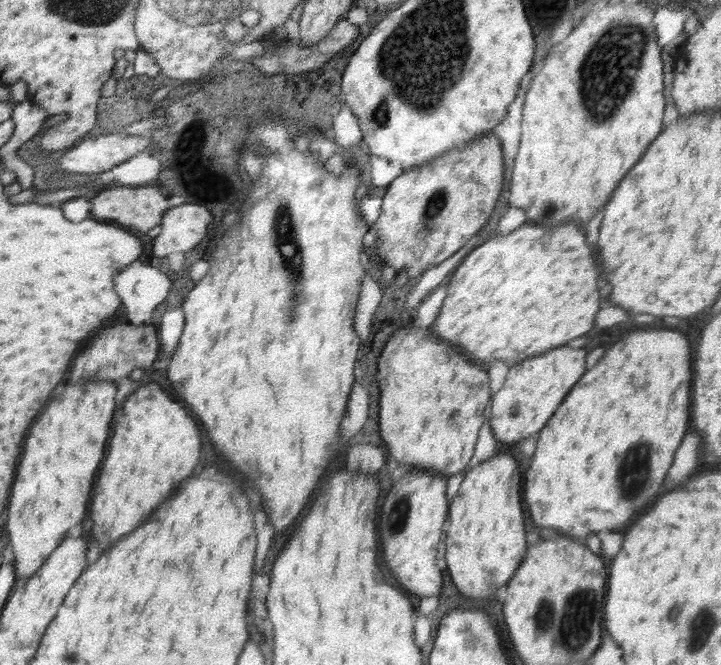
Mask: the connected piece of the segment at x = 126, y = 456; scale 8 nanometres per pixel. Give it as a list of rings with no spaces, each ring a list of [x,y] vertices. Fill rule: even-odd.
[[[156,382],[146,383],[126,400],[122,408],[126,420],[114,424],[110,438],[110,452],[98,476],[90,518],[98,528],[92,540],[104,540],[112,546],[122,534],[140,526],[160,502],[164,502],[184,478],[188,478],[200,460],[202,432],[186,408],[170,398]]]

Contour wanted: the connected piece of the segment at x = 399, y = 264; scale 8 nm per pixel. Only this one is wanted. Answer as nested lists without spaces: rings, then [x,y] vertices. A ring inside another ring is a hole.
[[[493,132],[475,138],[466,146],[449,150],[422,166],[402,172],[401,176],[394,179],[393,184],[383,190],[380,216],[370,225],[370,229],[375,230],[378,237],[373,248],[380,260],[390,268],[395,268],[397,273],[405,268],[407,280],[412,280],[456,254],[486,225],[498,196],[504,189],[503,175],[503,150],[499,137]]]

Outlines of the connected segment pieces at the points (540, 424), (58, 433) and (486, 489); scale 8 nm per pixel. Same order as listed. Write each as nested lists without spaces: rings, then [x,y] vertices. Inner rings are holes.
[[[563,345],[509,367],[502,388],[491,398],[489,423],[494,438],[504,444],[516,444],[541,431],[566,398],[568,390],[586,372],[586,352],[583,347],[572,349]]]
[[[100,379],[100,382],[90,382],[90,384],[84,384],[84,394],[80,390],[80,386],[72,388],[70,392],[58,396],[58,400],[52,400],[48,404],[48,408],[40,414],[40,418],[36,420],[36,426],[32,426],[32,434],[28,434],[28,442],[24,442],[24,462],[20,462],[20,478],[16,478],[16,490],[12,490],[12,502],[8,502],[8,534],[10,534],[9,548],[6,551],[6,555],[13,559],[18,567],[18,575],[20,580],[28,580],[38,572],[39,568],[44,564],[44,561],[49,557],[49,554],[56,550],[56,547],[65,539],[66,534],[70,528],[74,528],[76,524],[82,522],[84,518],[84,512],[86,512],[86,504],[90,500],[90,490],[92,490],[92,484],[94,484],[94,478],[96,478],[96,470],[104,458],[104,448],[106,448],[106,442],[108,442],[108,432],[110,432],[110,420],[114,416],[114,410],[116,410],[116,381]]]
[[[497,452],[491,459],[486,459],[474,468],[468,468],[461,482],[456,497],[449,505],[449,513],[444,531],[446,536],[446,554],[443,569],[448,580],[454,582],[456,590],[464,598],[492,600],[496,598],[498,588],[508,584],[522,559],[527,553],[524,510],[522,509],[522,482],[517,458],[510,452]]]

